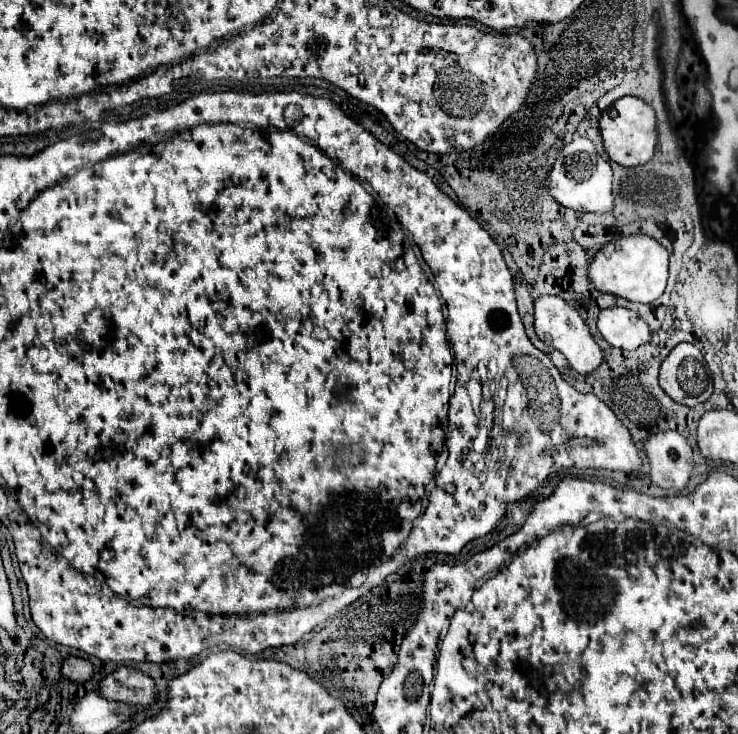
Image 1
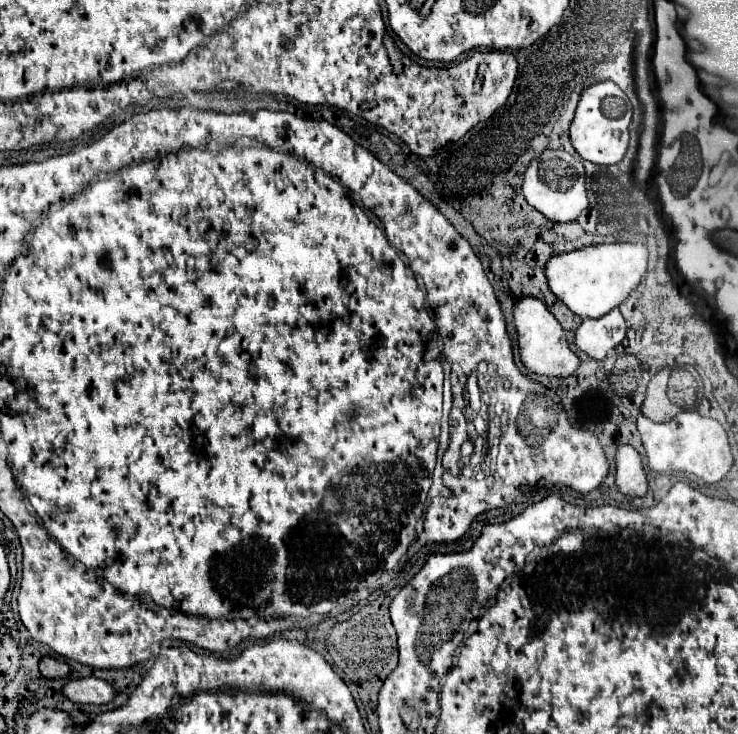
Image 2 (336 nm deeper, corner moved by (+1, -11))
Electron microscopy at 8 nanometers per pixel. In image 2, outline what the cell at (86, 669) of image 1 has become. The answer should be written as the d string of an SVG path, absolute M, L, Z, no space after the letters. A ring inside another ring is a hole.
M42 657L40 673L48 679L60 679L60 677L68 677L72 673L72 669L64 661L58 661L58 659L52 659L52 657Z

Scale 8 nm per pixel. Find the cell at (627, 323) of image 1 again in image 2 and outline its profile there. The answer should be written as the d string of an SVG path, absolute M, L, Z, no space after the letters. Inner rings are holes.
M620 309L610 311L600 319L584 319L576 331L576 345L592 359L604 359L610 349L626 337L626 323Z

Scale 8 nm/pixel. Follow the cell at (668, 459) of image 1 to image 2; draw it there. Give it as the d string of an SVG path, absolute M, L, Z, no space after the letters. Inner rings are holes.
M620 445L616 451L616 485L630 497L646 497L648 493L648 479L640 453L630 445Z

